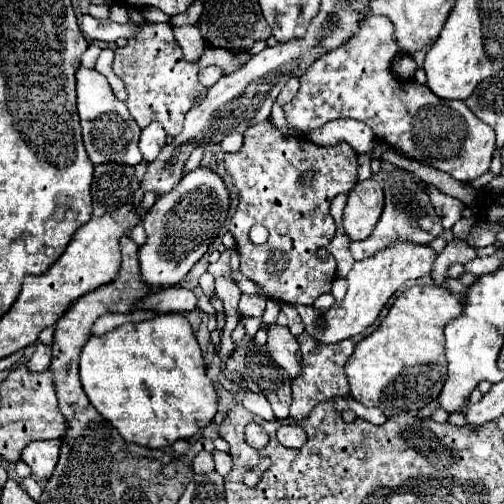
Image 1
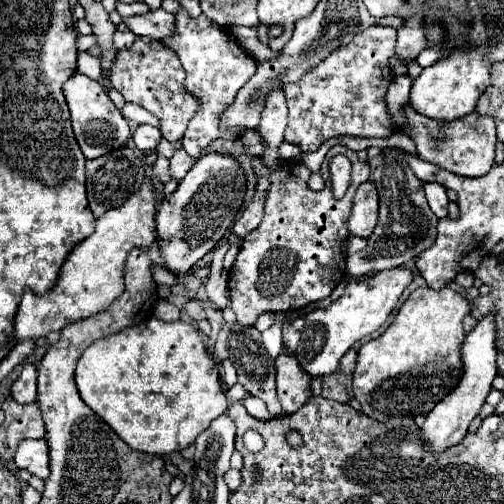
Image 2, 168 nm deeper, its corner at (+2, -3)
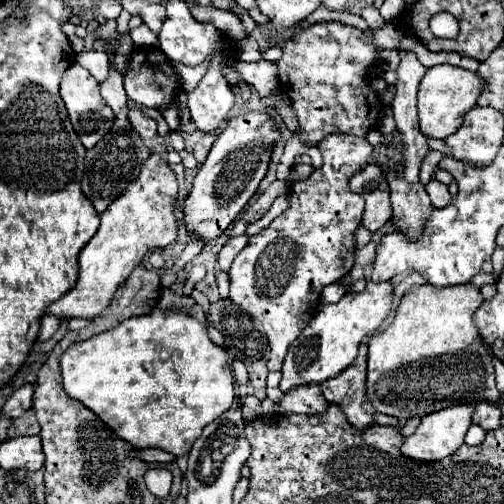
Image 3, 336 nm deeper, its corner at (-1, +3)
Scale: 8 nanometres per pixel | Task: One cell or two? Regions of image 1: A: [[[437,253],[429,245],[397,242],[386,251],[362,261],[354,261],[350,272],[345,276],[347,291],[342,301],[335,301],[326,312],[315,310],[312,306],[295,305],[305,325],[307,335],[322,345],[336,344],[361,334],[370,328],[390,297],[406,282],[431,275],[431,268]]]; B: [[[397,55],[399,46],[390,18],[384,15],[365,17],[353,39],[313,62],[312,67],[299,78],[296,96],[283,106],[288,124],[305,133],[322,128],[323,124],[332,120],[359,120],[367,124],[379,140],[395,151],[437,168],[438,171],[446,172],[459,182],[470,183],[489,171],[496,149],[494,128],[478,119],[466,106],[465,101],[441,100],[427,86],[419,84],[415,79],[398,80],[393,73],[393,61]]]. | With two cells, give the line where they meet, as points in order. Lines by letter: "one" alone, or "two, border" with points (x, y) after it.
A: one
B: one

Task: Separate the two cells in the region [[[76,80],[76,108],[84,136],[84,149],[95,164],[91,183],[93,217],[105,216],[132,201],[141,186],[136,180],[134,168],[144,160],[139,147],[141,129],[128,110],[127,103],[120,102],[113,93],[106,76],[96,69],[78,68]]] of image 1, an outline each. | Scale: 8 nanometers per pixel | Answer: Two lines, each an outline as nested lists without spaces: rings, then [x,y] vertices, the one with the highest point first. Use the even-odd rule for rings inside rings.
[[[78,68],[76,80],[76,108],[84,136],[84,149],[95,164],[127,164],[135,167],[144,160],[139,147],[141,129],[128,110],[127,103],[120,102],[113,93],[106,76],[96,69]]]
[[[116,163],[95,165],[91,183],[93,217],[105,216],[130,203],[140,186],[133,166]]]

